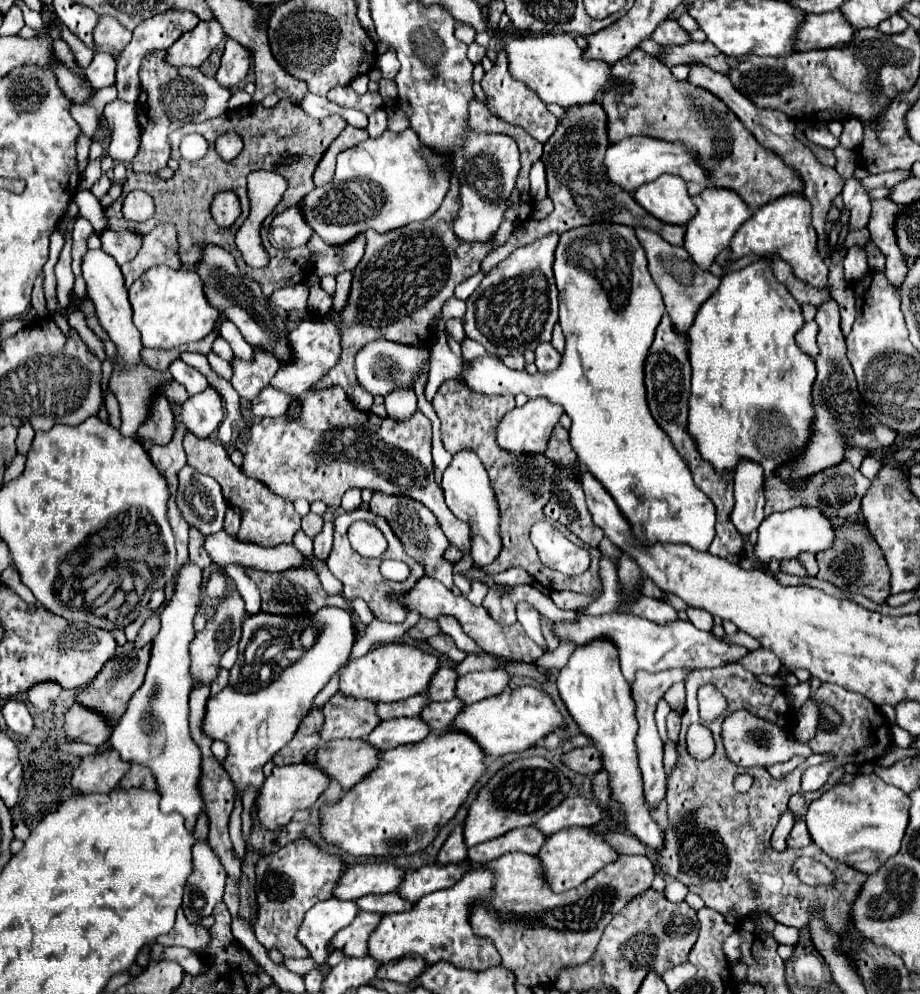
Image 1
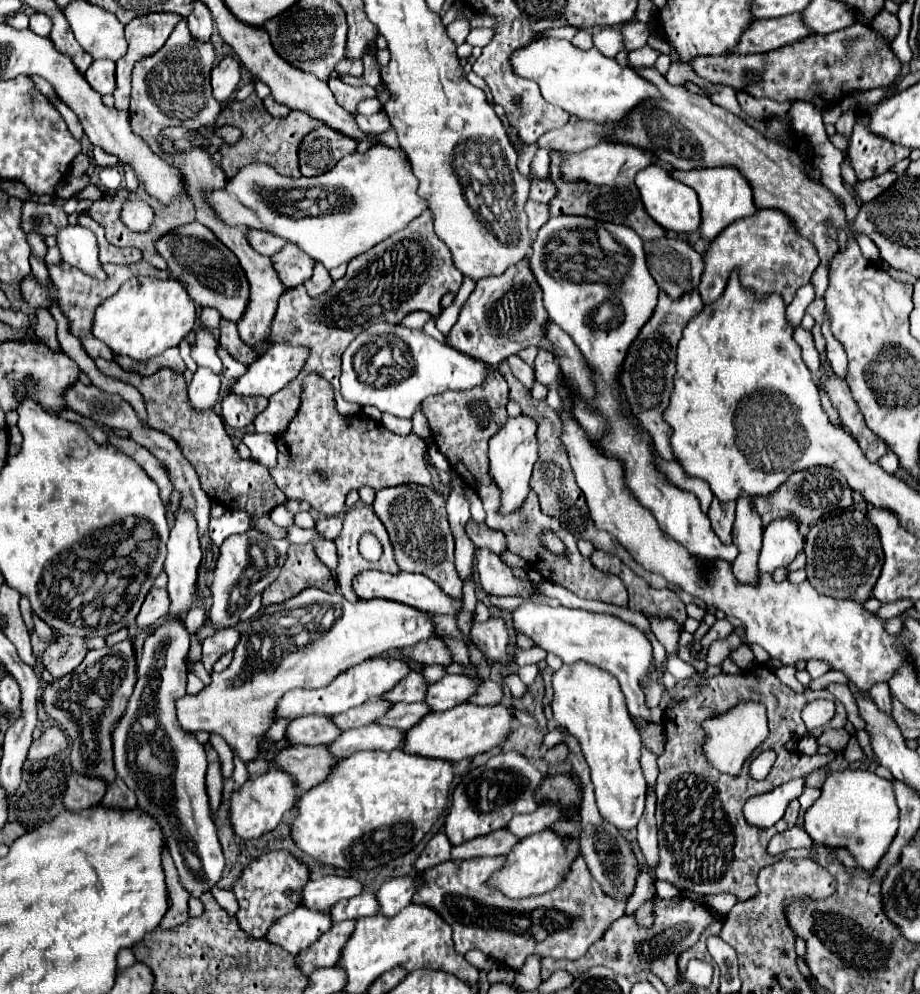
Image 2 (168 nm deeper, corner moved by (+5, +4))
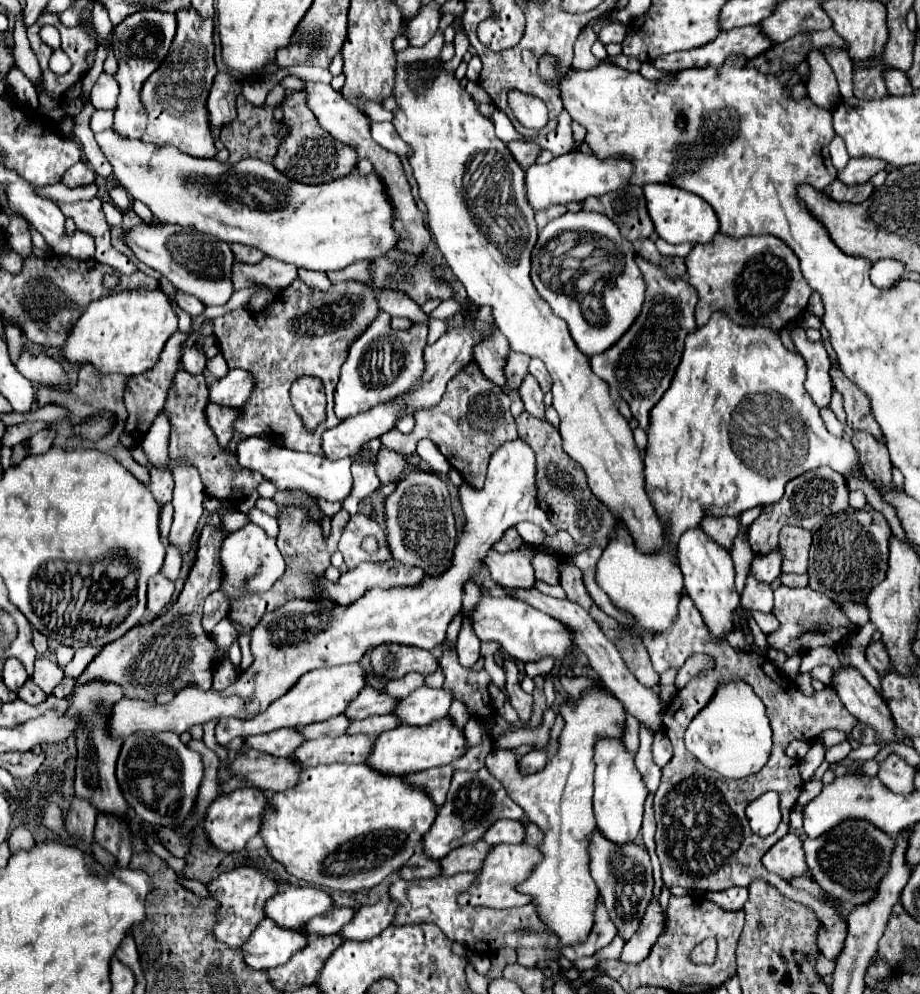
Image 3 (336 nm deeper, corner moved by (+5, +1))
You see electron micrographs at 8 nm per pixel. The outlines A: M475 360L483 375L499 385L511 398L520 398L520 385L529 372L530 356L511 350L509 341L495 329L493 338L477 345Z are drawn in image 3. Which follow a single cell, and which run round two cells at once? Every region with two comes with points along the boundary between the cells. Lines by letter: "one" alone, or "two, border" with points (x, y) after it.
A: two, border (511, 350), (505, 370), (509, 385), (518, 388)

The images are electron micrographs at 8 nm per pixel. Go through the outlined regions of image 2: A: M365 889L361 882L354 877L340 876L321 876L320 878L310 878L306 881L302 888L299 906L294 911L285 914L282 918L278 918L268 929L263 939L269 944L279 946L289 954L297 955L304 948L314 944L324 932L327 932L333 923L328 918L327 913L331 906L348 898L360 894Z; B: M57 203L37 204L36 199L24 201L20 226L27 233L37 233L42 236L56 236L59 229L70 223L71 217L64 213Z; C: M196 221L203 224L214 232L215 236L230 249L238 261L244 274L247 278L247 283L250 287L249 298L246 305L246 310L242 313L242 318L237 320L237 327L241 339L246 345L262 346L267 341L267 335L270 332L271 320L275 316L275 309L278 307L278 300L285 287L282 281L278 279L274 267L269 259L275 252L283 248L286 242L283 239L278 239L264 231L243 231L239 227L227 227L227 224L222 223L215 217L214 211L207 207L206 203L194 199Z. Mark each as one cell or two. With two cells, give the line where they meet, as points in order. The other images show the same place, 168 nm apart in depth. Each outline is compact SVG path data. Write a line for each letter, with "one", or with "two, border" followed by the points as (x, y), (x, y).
A: two, border (299, 904), (311, 910), (326, 913)
B: one
C: two, border (246, 232), (245, 237), (249, 245), (259, 254), (268, 257)

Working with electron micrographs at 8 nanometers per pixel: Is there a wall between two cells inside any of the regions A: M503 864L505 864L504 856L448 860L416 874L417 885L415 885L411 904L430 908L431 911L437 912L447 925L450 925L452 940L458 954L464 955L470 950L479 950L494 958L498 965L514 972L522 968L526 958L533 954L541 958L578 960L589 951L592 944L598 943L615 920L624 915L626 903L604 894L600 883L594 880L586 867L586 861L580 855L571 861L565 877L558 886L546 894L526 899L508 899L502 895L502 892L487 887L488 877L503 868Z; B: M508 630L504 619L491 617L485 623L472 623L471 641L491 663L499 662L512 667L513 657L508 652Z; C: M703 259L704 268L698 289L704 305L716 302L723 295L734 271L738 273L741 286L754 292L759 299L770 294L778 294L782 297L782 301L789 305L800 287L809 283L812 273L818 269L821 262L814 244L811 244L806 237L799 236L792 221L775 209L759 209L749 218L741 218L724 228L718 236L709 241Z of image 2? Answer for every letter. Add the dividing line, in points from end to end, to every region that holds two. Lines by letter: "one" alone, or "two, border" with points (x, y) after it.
A: one
B: one
C: one

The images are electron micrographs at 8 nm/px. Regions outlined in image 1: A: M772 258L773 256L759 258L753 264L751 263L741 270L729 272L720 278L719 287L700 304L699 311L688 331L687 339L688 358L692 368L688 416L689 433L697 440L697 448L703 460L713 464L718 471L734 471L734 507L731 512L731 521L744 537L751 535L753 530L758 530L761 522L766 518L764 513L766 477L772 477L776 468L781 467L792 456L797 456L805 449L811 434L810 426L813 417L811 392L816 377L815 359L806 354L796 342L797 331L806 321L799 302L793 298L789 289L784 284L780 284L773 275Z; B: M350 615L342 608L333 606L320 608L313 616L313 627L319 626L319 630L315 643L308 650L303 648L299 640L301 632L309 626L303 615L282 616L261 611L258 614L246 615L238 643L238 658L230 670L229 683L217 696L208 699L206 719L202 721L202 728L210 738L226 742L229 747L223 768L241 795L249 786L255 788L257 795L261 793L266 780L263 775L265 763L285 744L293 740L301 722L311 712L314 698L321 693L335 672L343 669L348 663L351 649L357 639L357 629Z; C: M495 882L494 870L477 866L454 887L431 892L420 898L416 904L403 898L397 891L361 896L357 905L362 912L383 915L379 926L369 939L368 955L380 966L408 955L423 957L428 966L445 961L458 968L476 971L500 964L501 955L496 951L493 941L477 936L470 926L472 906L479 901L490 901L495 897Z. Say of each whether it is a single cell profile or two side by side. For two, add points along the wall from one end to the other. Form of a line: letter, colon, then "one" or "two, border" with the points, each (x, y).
A: two, border (734, 470), (736, 462), (741, 457), (747, 457), (755, 461), (763, 469), (766, 476)
B: one
C: two, border (414, 905), (405, 911), (383, 915)

